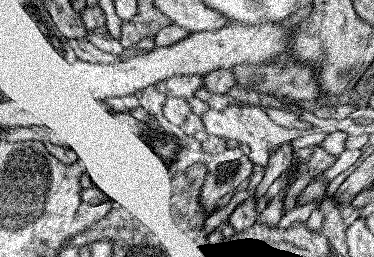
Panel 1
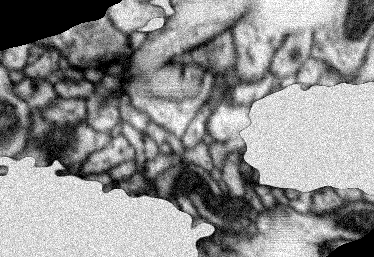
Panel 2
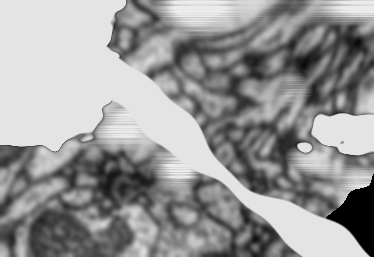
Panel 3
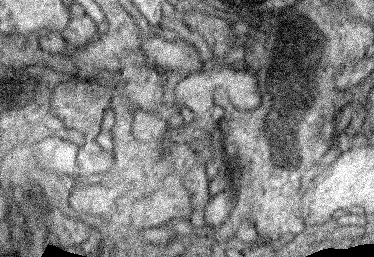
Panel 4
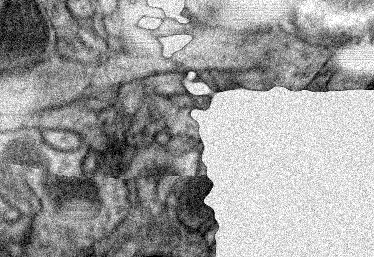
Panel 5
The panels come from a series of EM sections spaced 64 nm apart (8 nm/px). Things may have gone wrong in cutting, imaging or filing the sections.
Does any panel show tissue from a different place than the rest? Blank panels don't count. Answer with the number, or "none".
none

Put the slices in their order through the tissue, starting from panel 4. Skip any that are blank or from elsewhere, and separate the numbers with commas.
4, 3, 1, 5, 2

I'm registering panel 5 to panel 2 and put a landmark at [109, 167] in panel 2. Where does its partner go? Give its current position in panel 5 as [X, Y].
[87, 132]

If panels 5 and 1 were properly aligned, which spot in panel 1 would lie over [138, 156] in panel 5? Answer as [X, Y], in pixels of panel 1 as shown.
[186, 149]

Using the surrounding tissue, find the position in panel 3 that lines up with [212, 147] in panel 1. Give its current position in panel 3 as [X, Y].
[229, 149]

